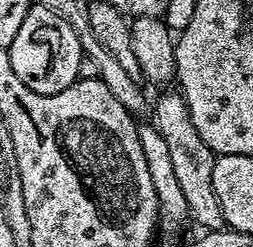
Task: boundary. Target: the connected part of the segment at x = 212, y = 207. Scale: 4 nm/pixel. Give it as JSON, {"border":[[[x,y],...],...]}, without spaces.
{"border":[[[179,91],[164,93],[152,106],[152,124],[158,128],[162,138],[169,145],[170,160],[181,191],[185,195],[189,219],[204,230],[219,230],[224,226],[221,205],[214,193],[213,172],[217,155],[202,140],[198,130],[190,120],[189,108]]]}

